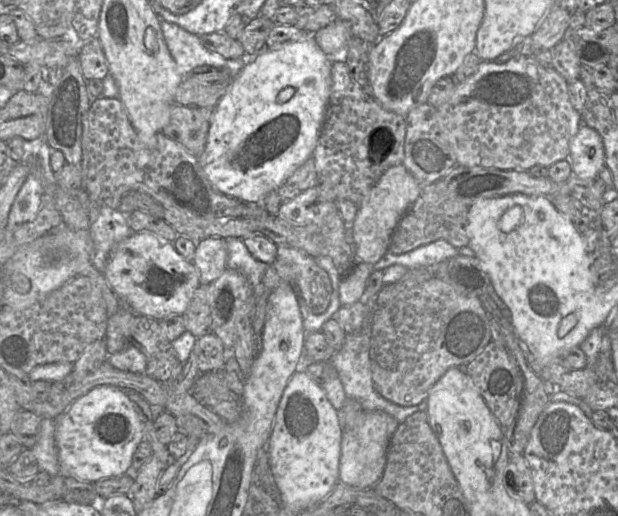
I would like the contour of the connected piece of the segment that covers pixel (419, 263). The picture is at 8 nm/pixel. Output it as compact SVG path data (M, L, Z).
M437 240L405 254L395 255L387 252L372 265L372 270L383 270L395 264L405 266L409 270L430 269L445 259L459 255L475 256L474 251L469 246L454 247L446 240Z

